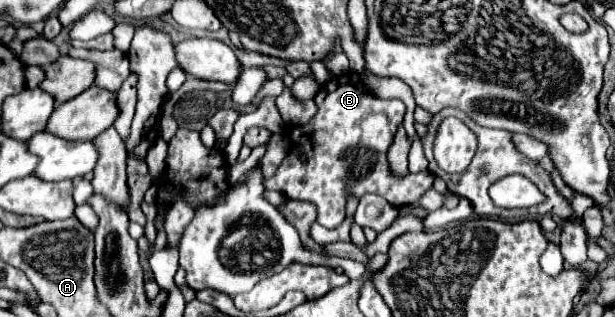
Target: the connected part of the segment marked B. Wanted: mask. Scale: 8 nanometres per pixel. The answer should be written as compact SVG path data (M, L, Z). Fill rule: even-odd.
M344 73L322 85L316 103L318 113L308 125L294 126L286 131L292 148L276 173L264 179L265 189L284 193L288 199L314 201L320 225L338 227L346 219L346 195L362 197L364 193L376 193L394 207L402 207L416 203L432 188L435 175L428 170L409 173L406 177L398 177L390 171L386 153L402 123L396 121L394 113L406 111L400 99L380 99L370 93L358 73ZM300 154L308 157L308 163L300 161Z

